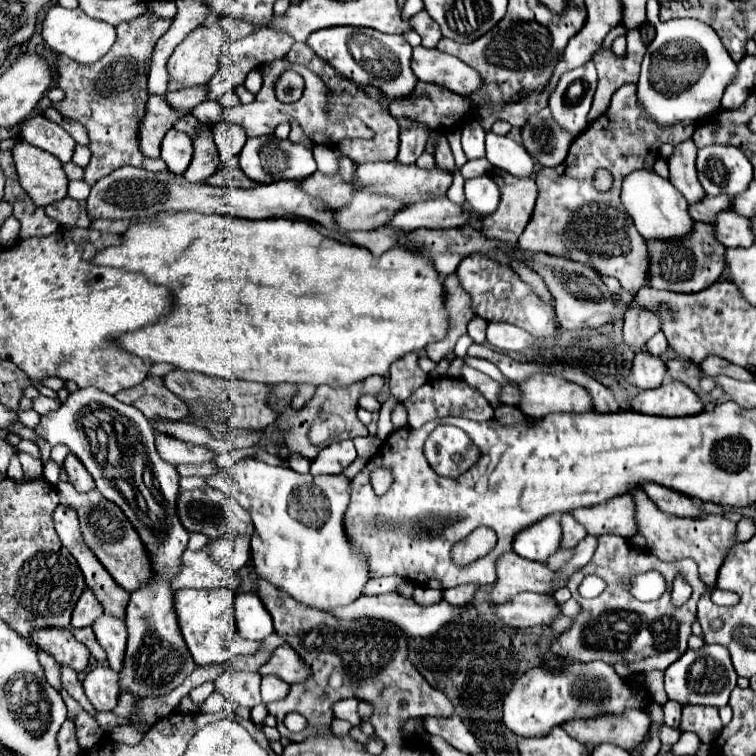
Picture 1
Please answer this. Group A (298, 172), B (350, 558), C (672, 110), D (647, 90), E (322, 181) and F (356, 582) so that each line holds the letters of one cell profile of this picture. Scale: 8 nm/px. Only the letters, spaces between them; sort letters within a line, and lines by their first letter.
A
B F
C D
E

